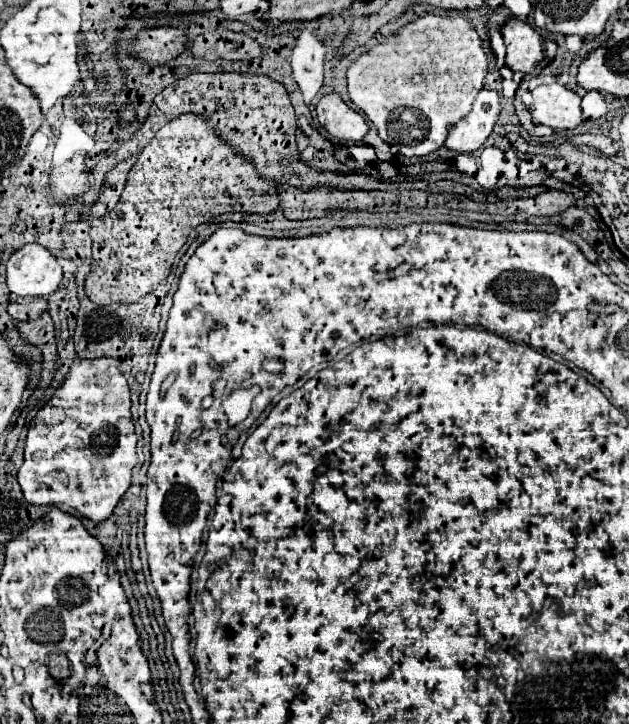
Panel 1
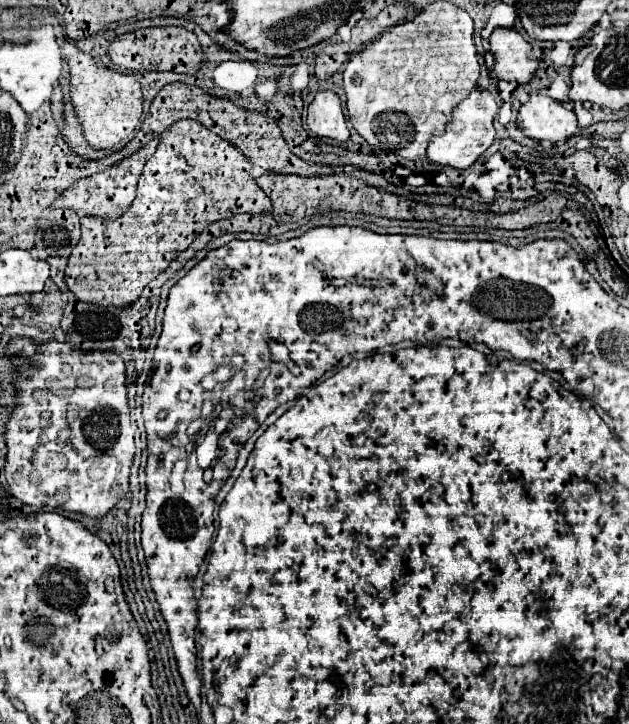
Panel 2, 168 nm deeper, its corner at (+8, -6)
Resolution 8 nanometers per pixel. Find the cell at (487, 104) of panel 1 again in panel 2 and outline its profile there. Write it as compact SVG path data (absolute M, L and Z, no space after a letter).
M474 88L466 100L462 100L452 112L452 120L446 124L444 134L432 136L426 146L426 156L434 164L452 166L452 168L468 168L472 166L492 144L494 140L494 116L498 112L498 104L492 94L484 88Z

